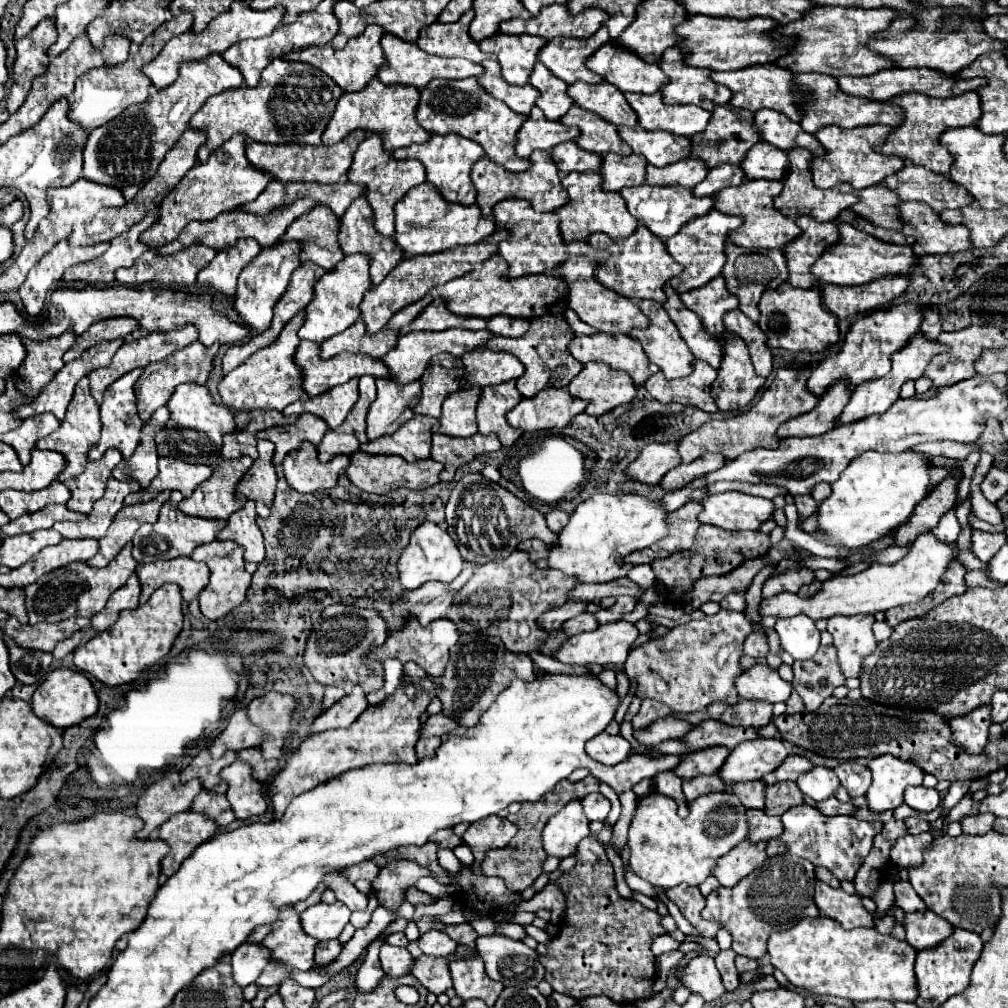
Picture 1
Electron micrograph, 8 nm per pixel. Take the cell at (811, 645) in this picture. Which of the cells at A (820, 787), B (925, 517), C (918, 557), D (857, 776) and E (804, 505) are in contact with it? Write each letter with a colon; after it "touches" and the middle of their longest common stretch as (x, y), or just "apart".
A: apart
B: apart
C: touches (797, 615)
D: apart
E: apart

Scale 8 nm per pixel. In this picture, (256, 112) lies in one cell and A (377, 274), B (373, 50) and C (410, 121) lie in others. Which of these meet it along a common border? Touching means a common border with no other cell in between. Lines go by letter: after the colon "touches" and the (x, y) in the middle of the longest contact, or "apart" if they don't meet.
A: apart
B: touches (317, 68)
C: touches (331, 117)

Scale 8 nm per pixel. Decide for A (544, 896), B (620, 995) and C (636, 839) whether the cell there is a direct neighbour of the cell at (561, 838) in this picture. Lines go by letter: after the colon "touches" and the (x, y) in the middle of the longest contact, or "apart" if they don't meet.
A: apart
B: touches (578, 842)
C: apart

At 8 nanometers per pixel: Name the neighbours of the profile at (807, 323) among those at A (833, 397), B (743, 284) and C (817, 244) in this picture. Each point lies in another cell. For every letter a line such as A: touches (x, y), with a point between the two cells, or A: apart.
A: apart
B: touches (761, 297)
C: touches (800, 287)

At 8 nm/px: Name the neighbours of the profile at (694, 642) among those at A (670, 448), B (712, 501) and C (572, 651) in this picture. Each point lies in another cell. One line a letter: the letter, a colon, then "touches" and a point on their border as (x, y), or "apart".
A: apart
B: apart
C: touches (625, 659)

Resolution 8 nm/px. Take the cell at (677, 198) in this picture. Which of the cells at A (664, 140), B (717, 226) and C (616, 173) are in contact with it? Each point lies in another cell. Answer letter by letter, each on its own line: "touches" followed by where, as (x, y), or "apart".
A: apart
B: touches (689, 221)
C: touches (631, 186)

